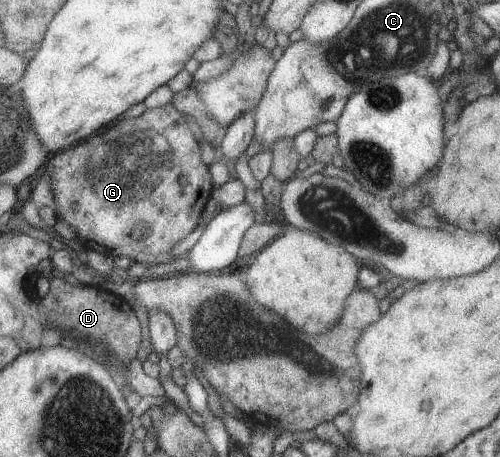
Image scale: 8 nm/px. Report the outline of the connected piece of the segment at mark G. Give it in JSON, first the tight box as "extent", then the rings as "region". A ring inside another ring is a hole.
{"extent":[47,103,212,265],"region":[[[167,103],[163,106],[154,109],[145,109],[141,115],[132,119],[126,119],[121,116],[117,118],[115,122],[109,125],[101,125],[101,128],[97,130],[95,134],[89,133],[87,138],[81,141],[77,141],[72,146],[59,150],[53,154],[53,158],[48,159],[47,171],[51,172],[51,188],[52,188],[52,203],[51,207],[55,211],[57,219],[63,220],[69,224],[70,228],[76,232],[78,242],[85,248],[94,250],[101,253],[103,256],[111,256],[115,258],[118,256],[124,256],[130,258],[132,261],[146,262],[149,265],[158,265],[159,263],[168,263],[172,261],[171,248],[177,244],[182,238],[185,238],[189,232],[191,232],[200,222],[200,214],[204,210],[205,203],[210,199],[212,193],[212,180],[208,171],[208,166],[201,160],[199,145],[197,140],[193,137],[193,133],[187,127],[184,116],[171,104]],[[179,176],[187,176],[187,184],[180,186],[178,182]],[[161,210],[167,210],[171,215],[171,218],[167,220],[151,220],[151,222],[145,222],[147,218],[147,212],[151,212],[151,216],[157,216],[157,218],[165,218],[161,216]],[[138,221],[142,221],[146,225],[146,233],[144,235],[134,235],[132,228]]]}

